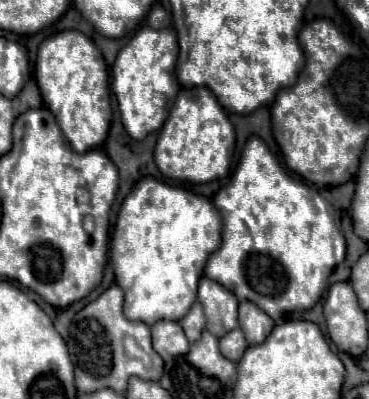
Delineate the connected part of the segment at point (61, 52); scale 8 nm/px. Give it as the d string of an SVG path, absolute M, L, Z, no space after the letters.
M63 30L39 44L37 64L35 64L37 86L43 96L45 108L57 116L63 136L75 152L87 152L97 148L107 138L111 122L109 104L109 74L103 54L93 44L91 38L79 30Z

